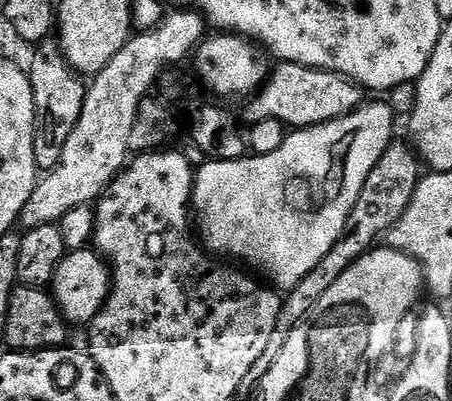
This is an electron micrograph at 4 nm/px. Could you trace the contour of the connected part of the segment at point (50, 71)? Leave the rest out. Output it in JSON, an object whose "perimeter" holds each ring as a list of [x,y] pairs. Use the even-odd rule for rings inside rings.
{"perimeter":[[[49,45],[40,47],[41,54],[45,58],[37,58],[27,66],[29,83],[35,100],[35,128],[33,129],[35,164],[41,172],[51,171],[59,164],[67,138],[71,135],[71,130],[75,128],[76,121],[79,120],[80,112],[83,110],[87,89],[82,75],[69,66],[60,49],[56,45]]]}

